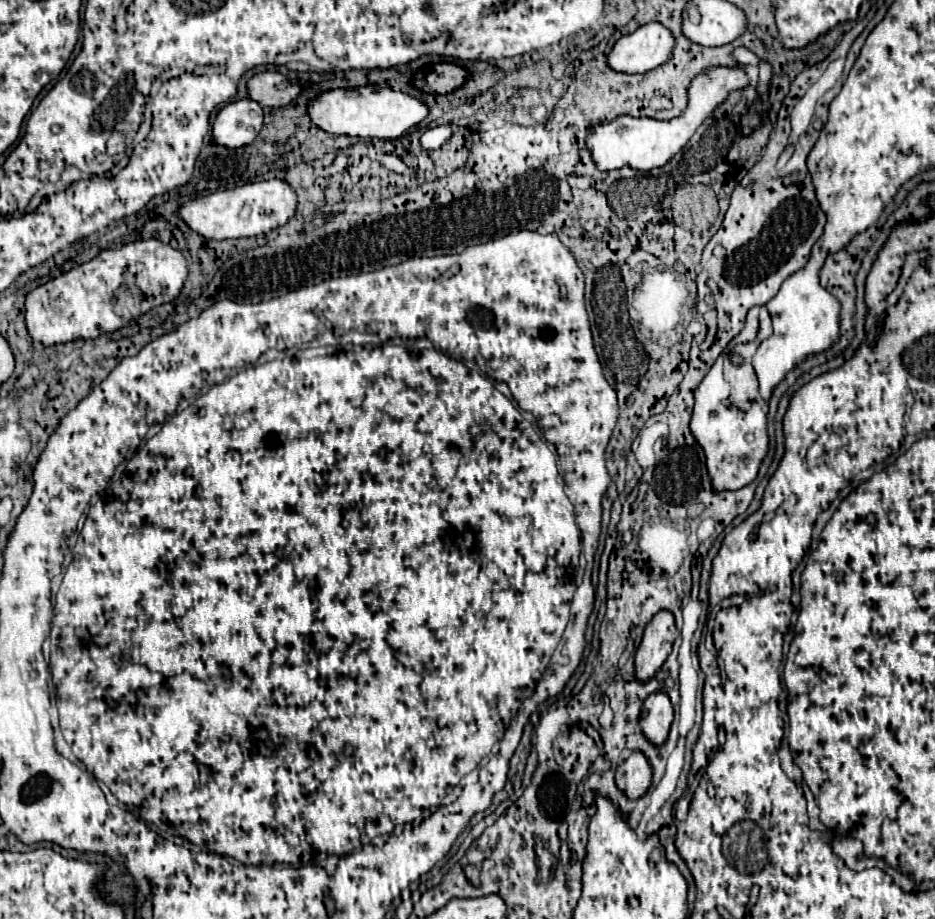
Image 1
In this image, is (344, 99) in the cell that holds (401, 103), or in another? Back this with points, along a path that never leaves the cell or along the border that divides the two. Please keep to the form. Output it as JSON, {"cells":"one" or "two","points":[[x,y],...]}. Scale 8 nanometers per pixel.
{"cells":"one","points":[[373,107]]}

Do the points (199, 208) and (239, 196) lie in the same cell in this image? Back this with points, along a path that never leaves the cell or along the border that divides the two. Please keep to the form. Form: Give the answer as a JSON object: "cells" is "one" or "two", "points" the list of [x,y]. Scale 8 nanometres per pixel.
{"cells":"one","points":[[219,216]]}

